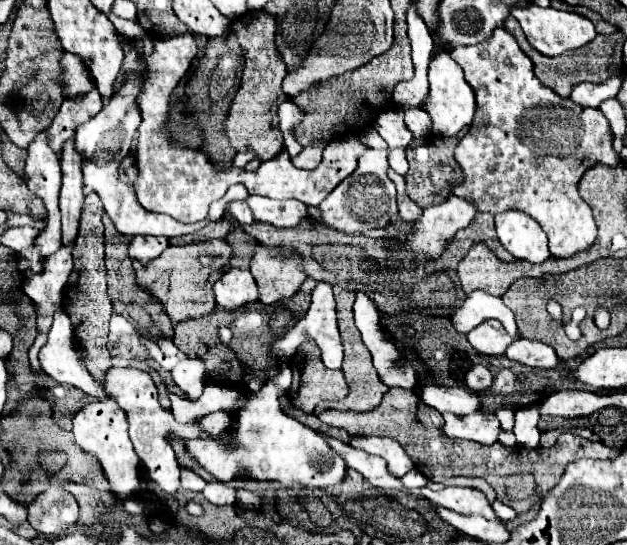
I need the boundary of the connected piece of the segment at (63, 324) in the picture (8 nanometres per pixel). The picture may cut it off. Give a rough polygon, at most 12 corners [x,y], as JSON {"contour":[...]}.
{"contour":[[63,308],[39,352],[43,370],[55,382],[73,384],[105,398],[89,372],[77,364],[73,328]]}

